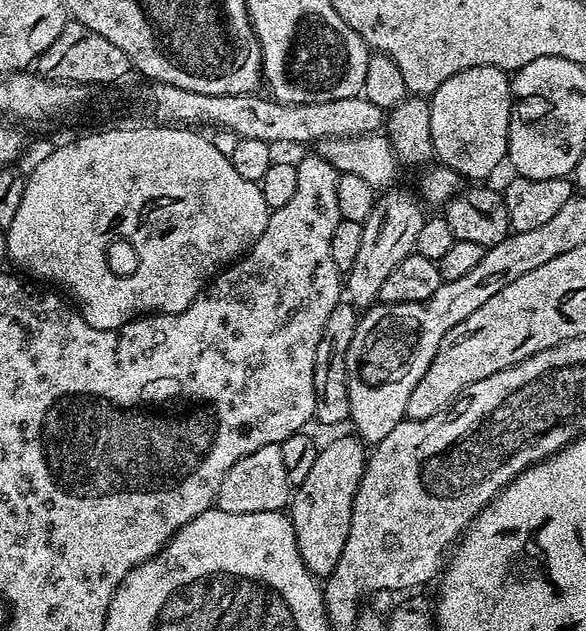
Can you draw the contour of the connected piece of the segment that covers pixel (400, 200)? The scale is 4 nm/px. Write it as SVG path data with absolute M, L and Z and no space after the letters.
M382 191L374 199L371 214L363 224L363 239L357 257L343 280L343 292L348 303L358 310L378 303L379 286L383 286L383 281L395 266L399 266L399 262L403 262L403 258L414 255L415 238L419 238L419 230L427 218L426 213L421 213L422 205L416 195L413 197L409 192L397 191Z

